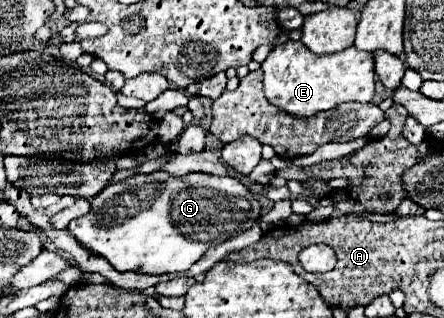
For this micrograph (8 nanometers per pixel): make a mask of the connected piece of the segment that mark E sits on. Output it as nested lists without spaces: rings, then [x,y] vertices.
[[[287,40],[275,46],[261,64],[265,74],[265,96],[281,112],[297,118],[311,118],[317,112],[331,110],[343,102],[367,104],[375,96],[373,54],[357,50],[355,46],[335,54],[313,54],[303,42]]]

